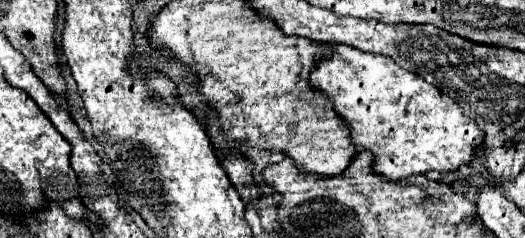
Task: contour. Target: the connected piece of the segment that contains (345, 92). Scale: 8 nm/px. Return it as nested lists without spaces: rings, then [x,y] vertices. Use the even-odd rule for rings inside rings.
[[[328,44],[328,48],[332,54],[316,62],[316,68],[310,72],[308,80],[316,92],[328,96],[328,100],[334,104],[334,112],[348,124],[352,144],[358,150],[372,152],[372,168],[376,174],[382,174],[388,180],[402,180],[410,174],[424,174],[428,170],[456,170],[474,158],[474,148],[482,144],[482,130],[474,124],[474,120],[462,114],[450,96],[442,94],[424,78],[400,68],[388,56],[362,52],[346,44]]]

